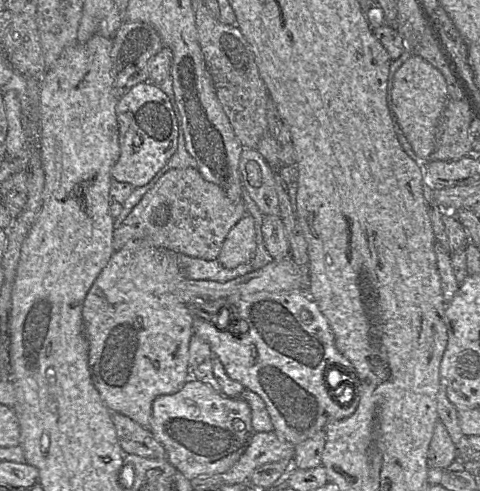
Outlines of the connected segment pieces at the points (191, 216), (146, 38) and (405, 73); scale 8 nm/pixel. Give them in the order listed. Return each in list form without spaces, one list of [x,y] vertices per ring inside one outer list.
[[[196,168],[170,169],[142,196],[119,226],[113,229],[115,251],[128,243],[146,243],[157,248],[205,260],[215,260],[230,229],[246,214],[243,201],[234,202],[216,184],[206,181]]]
[[[123,21],[112,37],[111,49],[113,89],[118,99],[136,84],[150,82],[148,62],[162,47],[161,37],[150,24],[141,21]]]
[[[410,55],[392,80],[392,110],[404,136],[420,162],[427,162],[435,146],[439,118],[447,102],[447,87],[442,73],[423,58]]]

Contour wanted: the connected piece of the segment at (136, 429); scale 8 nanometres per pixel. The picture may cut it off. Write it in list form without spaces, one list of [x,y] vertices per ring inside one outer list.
[[[111,413],[123,453],[152,459],[166,457],[164,447],[155,439],[149,428],[139,425],[120,413]]]

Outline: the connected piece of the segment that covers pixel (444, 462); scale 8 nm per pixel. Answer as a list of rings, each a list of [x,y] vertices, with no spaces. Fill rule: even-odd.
[[[438,420],[428,449],[427,462],[430,468],[446,470],[458,458],[458,450],[443,423]]]

